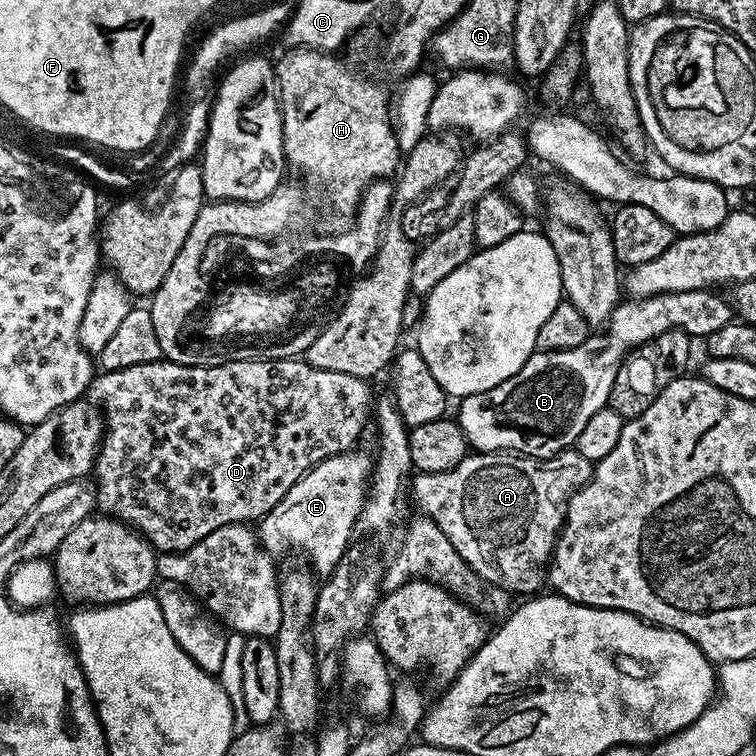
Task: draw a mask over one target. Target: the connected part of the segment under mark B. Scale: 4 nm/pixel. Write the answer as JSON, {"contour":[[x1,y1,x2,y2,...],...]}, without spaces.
{"contour":[[699,288,685,292,663,292,645,300,628,298,617,304,603,331,589,335,588,340,582,342,582,346,574,346,561,352,533,352,532,357,522,366,522,370,506,378,506,382,485,392,463,397,459,401,458,423,462,434,468,439,469,449,497,454,511,450,521,456,530,456,533,460,548,460,559,452,568,451,575,445,578,434,582,434,586,422,590,422,590,418,594,418,598,410,608,407,614,378,629,353,658,334,666,334,666,330,677,328,687,336,706,338,714,334,714,330,722,330,722,326,733,323,733,305,727,299,724,301,716,292,719,291]]}

